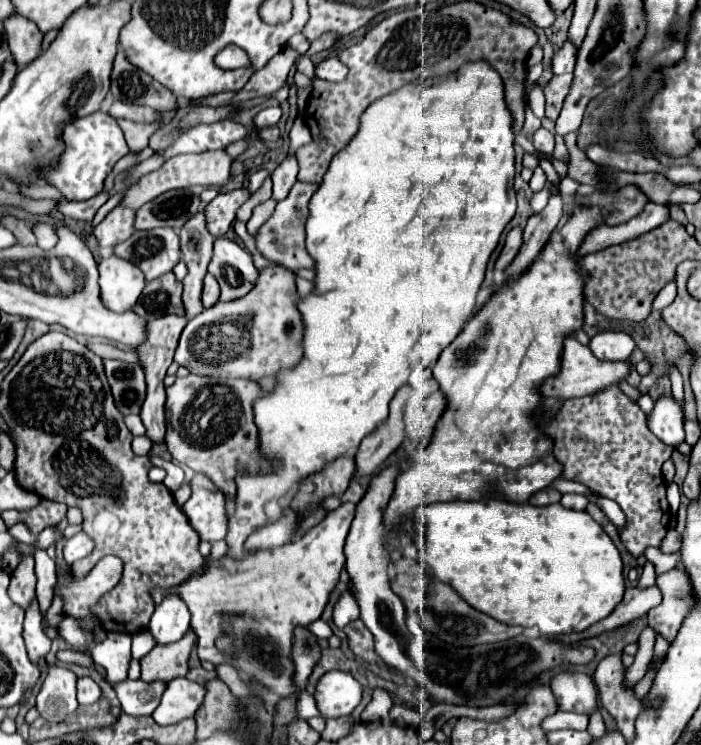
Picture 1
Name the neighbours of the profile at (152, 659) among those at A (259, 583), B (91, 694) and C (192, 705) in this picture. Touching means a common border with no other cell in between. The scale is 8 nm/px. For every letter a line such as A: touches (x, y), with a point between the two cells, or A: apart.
A: touches (195, 635)
B: apart
C: touches (176, 677)

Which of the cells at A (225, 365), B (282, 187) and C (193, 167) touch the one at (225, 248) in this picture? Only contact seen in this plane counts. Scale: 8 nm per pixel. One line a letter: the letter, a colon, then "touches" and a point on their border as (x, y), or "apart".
A: touches (245, 294)
B: apart
C: apart

